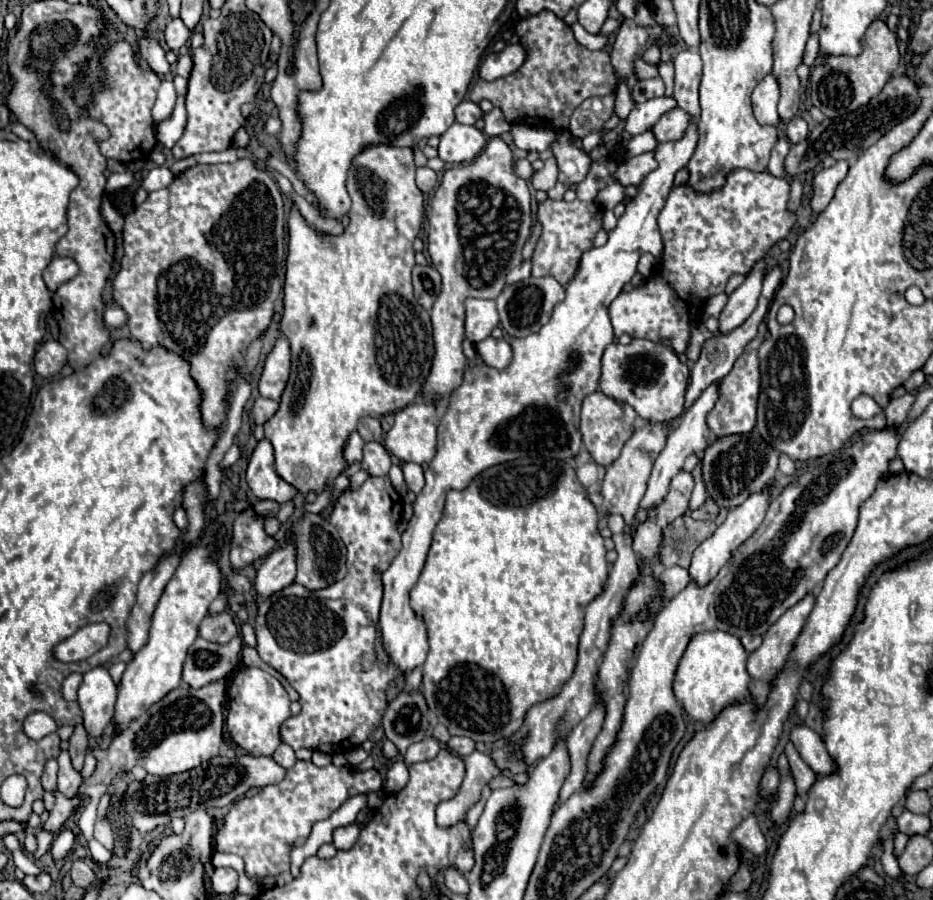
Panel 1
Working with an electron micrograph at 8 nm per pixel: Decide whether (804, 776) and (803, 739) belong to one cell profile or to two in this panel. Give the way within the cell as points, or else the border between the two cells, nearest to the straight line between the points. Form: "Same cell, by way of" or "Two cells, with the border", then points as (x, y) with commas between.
Two cells, with the border (790, 741), (796, 746), (801, 758), (813, 769), (813, 772), (818, 777)

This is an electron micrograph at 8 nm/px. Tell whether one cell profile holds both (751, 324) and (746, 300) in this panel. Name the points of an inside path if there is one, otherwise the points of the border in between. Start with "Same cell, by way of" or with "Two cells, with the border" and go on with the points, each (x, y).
Two cells, with the border (718, 333), (727, 335), (731, 330), (743, 324), (753, 313), (762, 292), (766, 272)

